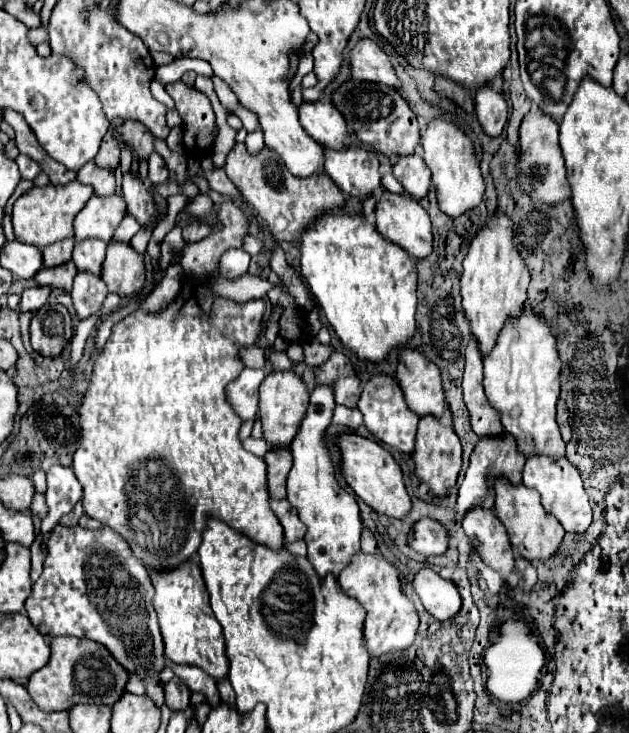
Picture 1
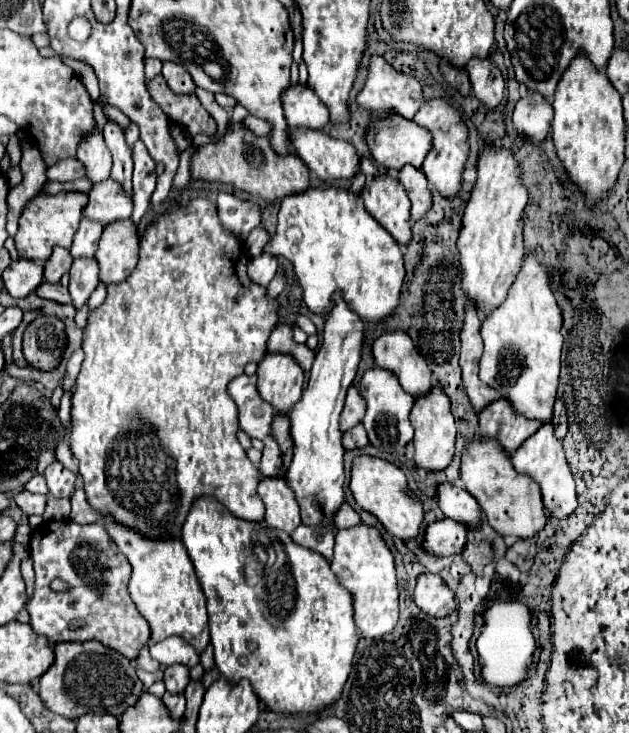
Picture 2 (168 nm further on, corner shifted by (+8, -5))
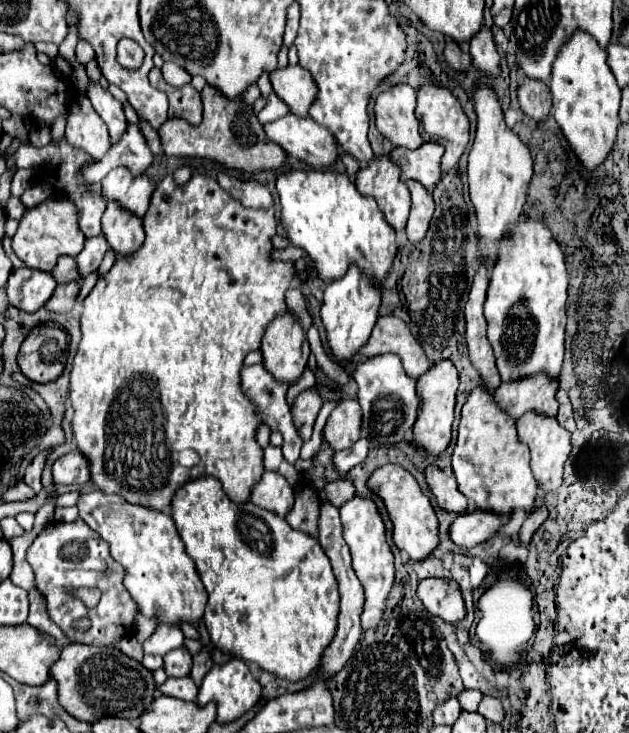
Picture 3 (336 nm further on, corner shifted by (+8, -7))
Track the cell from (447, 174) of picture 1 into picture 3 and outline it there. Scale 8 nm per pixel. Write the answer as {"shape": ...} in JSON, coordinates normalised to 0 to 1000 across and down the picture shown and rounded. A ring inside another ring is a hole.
{"shape":[[[685,112],[666,117],[663,120],[663,150],[660,150],[660,156],[669,164],[672,188],[692,191],[692,194],[707,199],[701,232],[711,235],[720,226],[727,226],[727,221],[730,221],[730,216],[739,207],[742,194],[746,194],[746,161],[733,150],[733,142],[720,131],[720,126],[714,120],[704,120],[704,117],[695,117],[695,115],[685,115]]]}

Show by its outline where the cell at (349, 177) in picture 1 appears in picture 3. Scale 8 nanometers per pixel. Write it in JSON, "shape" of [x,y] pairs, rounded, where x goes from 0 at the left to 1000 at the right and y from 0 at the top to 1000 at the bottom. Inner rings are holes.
{"shape":[[[456,156],[440,166],[424,166],[418,177],[424,188],[440,194],[459,213],[469,213],[498,229],[517,229],[536,216],[536,194],[529,183],[514,172],[504,172],[491,158],[475,161]]]}

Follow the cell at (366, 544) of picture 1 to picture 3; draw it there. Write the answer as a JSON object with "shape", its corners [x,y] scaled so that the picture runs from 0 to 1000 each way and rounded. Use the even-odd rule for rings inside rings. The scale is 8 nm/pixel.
{"shape":[[[542,652],[542,655],[523,658],[517,663],[517,679],[526,679],[526,685],[533,690],[542,690],[545,685],[552,685],[561,677],[564,677],[564,663],[555,652]]]}

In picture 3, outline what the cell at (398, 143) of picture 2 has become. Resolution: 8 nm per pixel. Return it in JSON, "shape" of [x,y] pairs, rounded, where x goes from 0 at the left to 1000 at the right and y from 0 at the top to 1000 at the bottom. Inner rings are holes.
{"shape":[[[676,194],[663,205],[628,202],[622,207],[625,221],[631,221],[641,232],[638,246],[663,246],[676,256],[688,256],[701,246],[701,213],[704,205],[695,194]]]}

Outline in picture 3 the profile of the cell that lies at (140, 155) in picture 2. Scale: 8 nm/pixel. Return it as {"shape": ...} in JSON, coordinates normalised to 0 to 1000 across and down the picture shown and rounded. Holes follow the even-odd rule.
{"shape":[[[205,169],[199,183],[189,188],[189,194],[183,194],[173,207],[167,210],[164,218],[132,229],[132,240],[138,243],[141,251],[161,248],[161,243],[167,240],[167,235],[186,229],[186,226],[199,226],[208,232],[208,237],[227,237],[243,221],[243,210],[221,177],[218,169]]]}

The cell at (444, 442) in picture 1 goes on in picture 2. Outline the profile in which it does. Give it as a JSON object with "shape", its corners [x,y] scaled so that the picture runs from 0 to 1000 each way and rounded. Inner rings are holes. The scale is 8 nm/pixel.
{"shape":[[[688,527],[688,532],[679,540],[669,540],[660,546],[660,554],[653,559],[653,578],[660,584],[660,633],[672,641],[685,641],[685,644],[698,644],[707,641],[723,619],[723,573],[720,565],[714,559],[714,543],[711,538],[698,529]]]}

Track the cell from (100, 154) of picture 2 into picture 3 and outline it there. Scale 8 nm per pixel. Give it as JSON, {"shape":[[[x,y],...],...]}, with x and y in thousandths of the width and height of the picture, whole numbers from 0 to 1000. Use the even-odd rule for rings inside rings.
{"shape":[[[126,128],[110,145],[103,186],[116,199],[141,207],[151,218],[161,218],[176,202],[170,172],[135,128]]]}

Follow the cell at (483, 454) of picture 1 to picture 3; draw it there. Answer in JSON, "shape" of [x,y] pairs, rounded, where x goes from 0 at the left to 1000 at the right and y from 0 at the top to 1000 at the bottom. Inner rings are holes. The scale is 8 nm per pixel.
{"shape":[[[847,510],[847,516],[825,516],[822,521],[800,521],[787,535],[793,554],[819,573],[838,559],[854,559],[857,565],[882,568],[886,546],[882,535],[889,529],[886,516],[866,516],[866,510]]]}

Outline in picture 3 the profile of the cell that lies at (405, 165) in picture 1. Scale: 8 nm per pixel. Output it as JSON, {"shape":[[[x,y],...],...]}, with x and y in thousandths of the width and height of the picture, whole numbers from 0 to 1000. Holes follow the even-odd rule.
{"shape":[[[660,246],[647,248],[647,256],[653,262],[653,292],[650,292],[650,303],[644,308],[644,319],[650,330],[669,330],[676,325],[676,317],[682,311],[688,286],[692,286],[692,276],[688,267]]]}

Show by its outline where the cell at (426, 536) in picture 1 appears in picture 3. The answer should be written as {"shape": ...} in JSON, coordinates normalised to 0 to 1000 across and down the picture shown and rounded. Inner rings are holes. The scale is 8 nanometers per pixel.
{"shape":[[[752,696],[717,715],[717,737],[727,745],[758,745],[790,729],[812,709],[812,701],[784,701],[781,696]]]}

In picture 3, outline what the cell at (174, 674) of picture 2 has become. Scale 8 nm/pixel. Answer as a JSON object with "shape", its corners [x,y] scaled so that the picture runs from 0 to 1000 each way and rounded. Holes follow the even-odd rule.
{"shape":[[[291,881],[288,887],[272,887],[262,892],[262,917],[266,922],[294,922],[304,914],[304,892]]]}

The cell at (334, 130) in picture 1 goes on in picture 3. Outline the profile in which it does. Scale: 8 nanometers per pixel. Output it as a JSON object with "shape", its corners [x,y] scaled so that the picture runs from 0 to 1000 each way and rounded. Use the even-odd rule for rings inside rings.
{"shape":[[[479,90],[440,93],[428,104],[437,128],[459,142],[463,153],[472,158],[488,158],[491,145],[504,131],[504,117],[491,95]]]}

